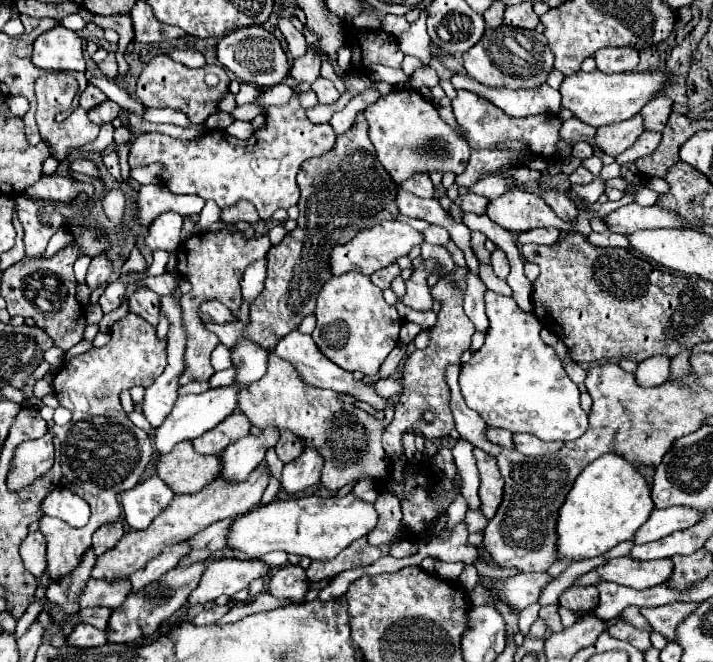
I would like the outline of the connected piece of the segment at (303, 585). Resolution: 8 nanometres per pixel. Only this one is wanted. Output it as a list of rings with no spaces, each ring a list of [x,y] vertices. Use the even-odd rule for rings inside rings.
[[[287,563],[279,571],[273,573],[269,591],[275,597],[287,597],[293,603],[303,603],[303,595],[307,593],[307,577],[301,565],[291,565]]]

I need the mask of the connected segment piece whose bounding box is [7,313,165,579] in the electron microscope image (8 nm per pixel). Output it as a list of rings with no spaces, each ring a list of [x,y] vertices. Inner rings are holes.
[[[129,313],[123,319],[115,321],[111,327],[111,341],[99,349],[91,347],[87,353],[69,359],[53,379],[55,395],[59,405],[73,413],[73,419],[63,427],[49,429],[41,439],[25,441],[17,445],[11,459],[11,469],[7,475],[7,487],[11,491],[21,491],[31,485],[35,479],[45,475],[53,465],[53,433],[61,441],[61,469],[67,481],[61,481],[61,487],[75,491],[91,505],[89,523],[81,529],[71,527],[60,519],[43,516],[39,521],[39,531],[47,539],[47,575],[49,579],[63,577],[71,573],[71,567],[79,563],[79,557],[91,545],[91,535],[103,523],[115,521],[121,517],[119,493],[133,489],[147,463],[153,455],[151,437],[135,427],[127,413],[121,407],[119,395],[125,389],[135,385],[149,387],[165,369],[165,341],[157,339],[155,327],[151,327],[143,317]],[[101,423],[121,425],[121,427],[103,427]]]

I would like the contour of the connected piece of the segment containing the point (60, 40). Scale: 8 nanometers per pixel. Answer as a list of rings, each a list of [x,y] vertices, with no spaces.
[[[59,25],[33,43],[31,63],[45,71],[85,71],[81,39],[75,31]]]

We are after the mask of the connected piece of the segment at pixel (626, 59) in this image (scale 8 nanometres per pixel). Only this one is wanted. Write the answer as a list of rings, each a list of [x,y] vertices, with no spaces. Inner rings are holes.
[[[609,47],[609,49],[599,49],[595,53],[597,69],[613,75],[613,73],[627,73],[633,71],[639,63],[639,53],[631,47]]]

